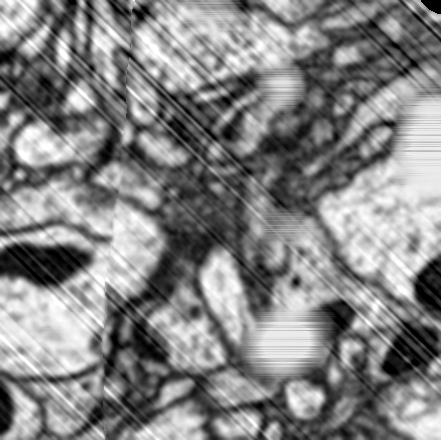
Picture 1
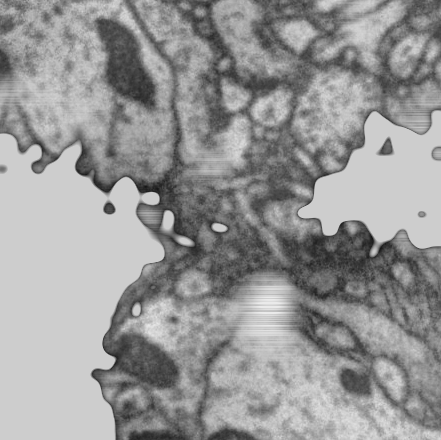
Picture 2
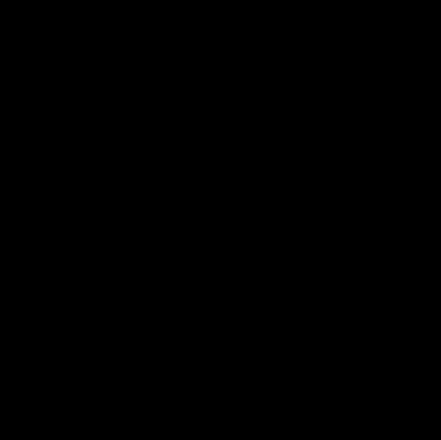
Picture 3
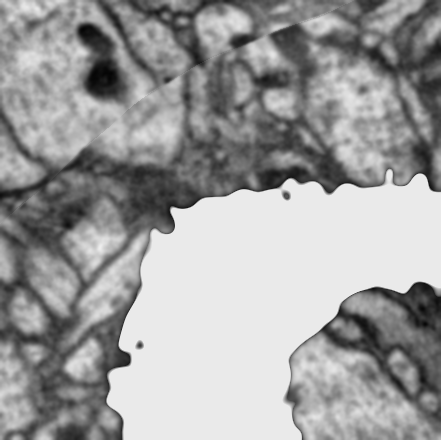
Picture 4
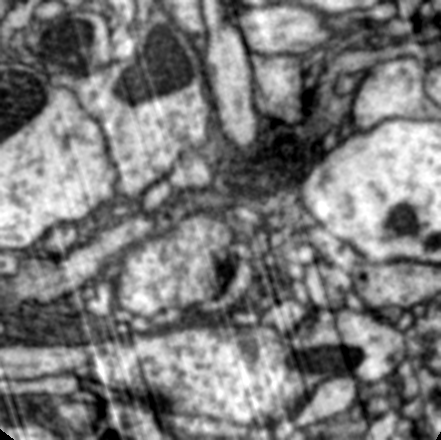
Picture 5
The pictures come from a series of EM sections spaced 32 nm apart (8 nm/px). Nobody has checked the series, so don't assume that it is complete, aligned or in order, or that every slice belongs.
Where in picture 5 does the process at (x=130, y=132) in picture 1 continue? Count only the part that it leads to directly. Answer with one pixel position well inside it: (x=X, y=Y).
(x=329, y=286)

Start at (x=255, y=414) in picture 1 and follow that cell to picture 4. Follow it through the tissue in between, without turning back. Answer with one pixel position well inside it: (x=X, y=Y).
(x=25, y=312)

